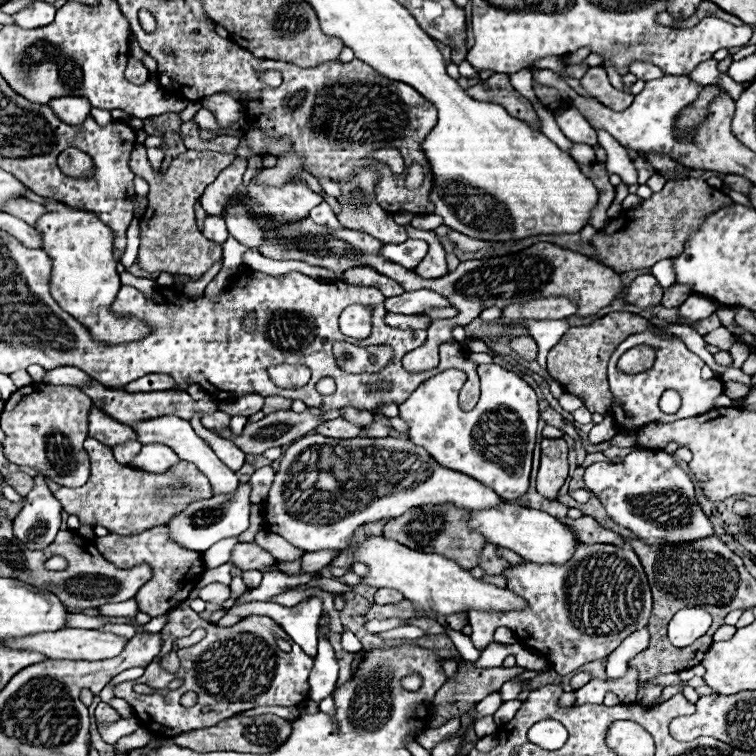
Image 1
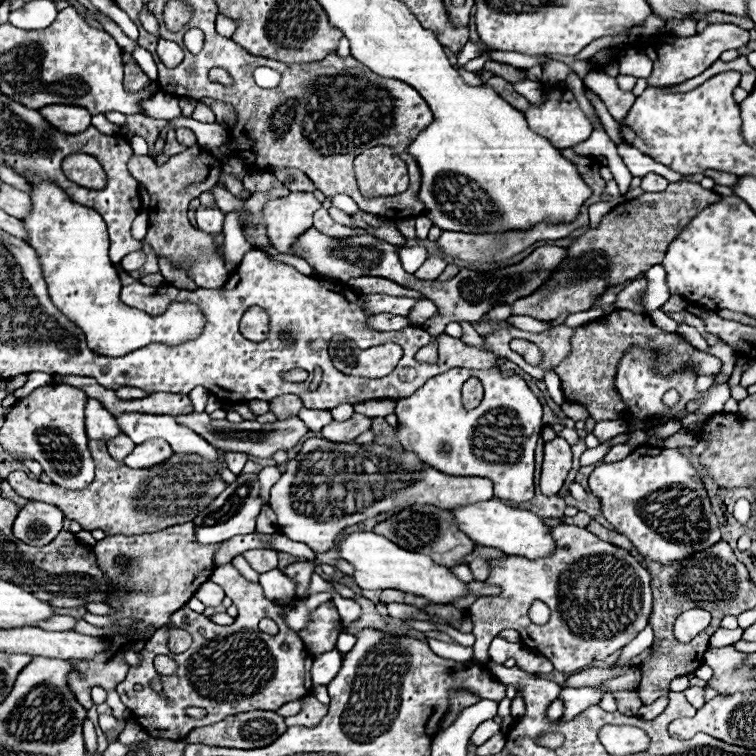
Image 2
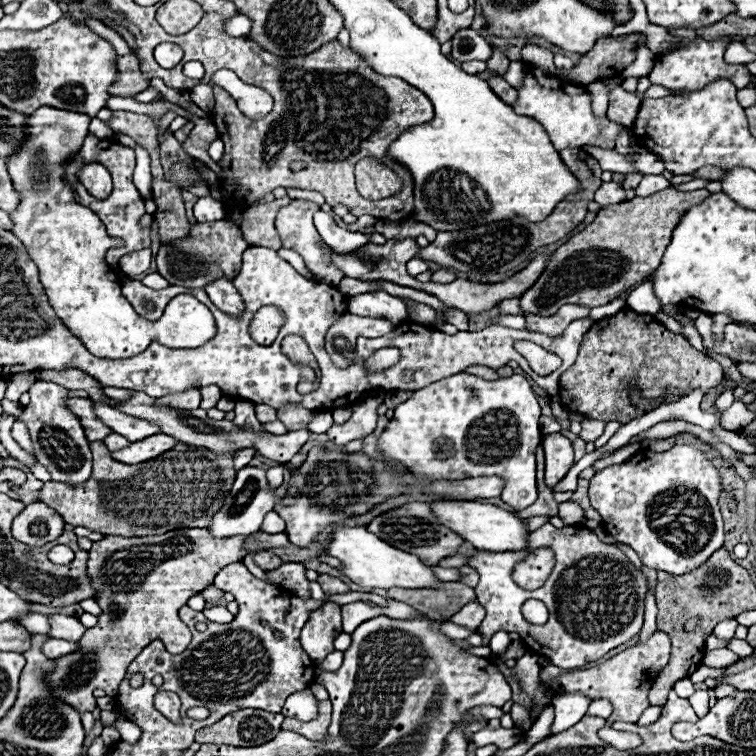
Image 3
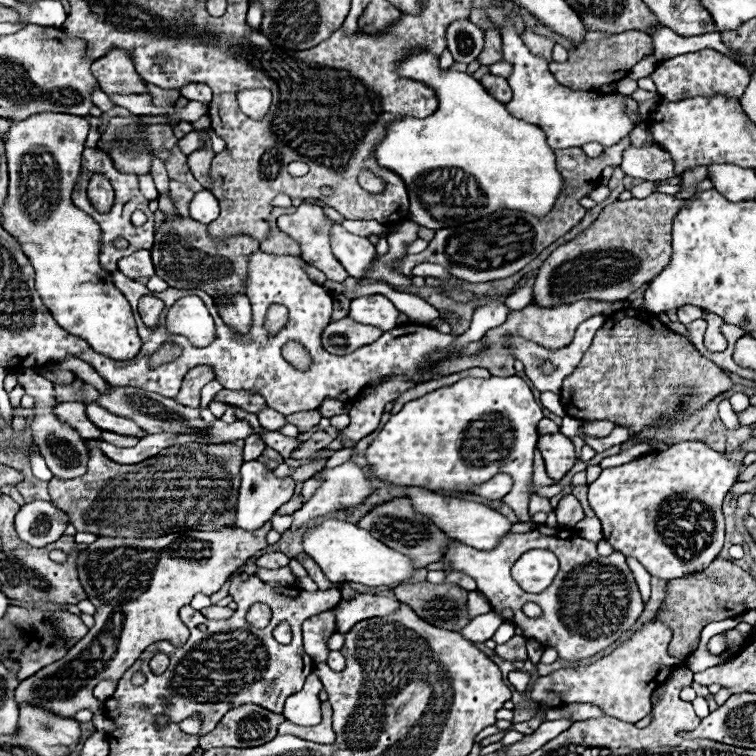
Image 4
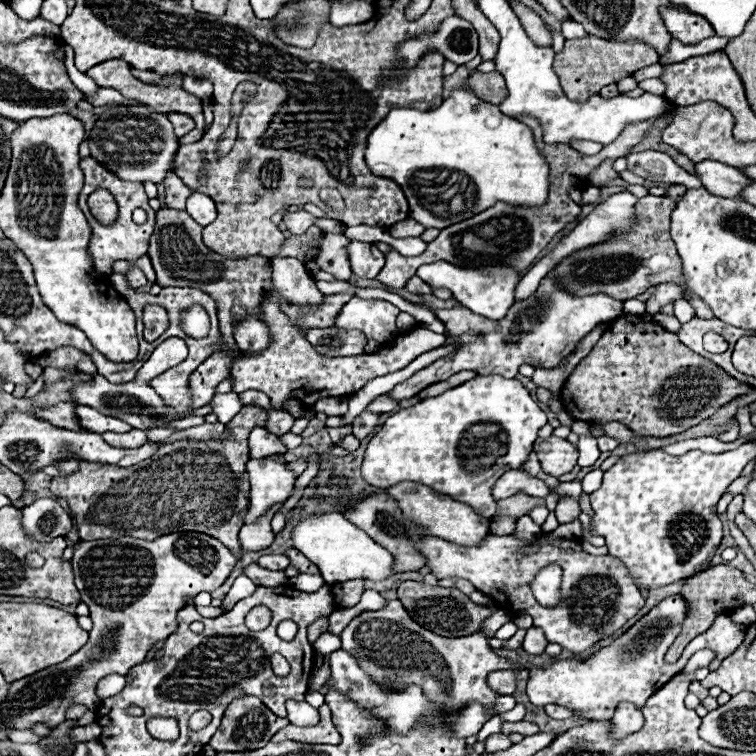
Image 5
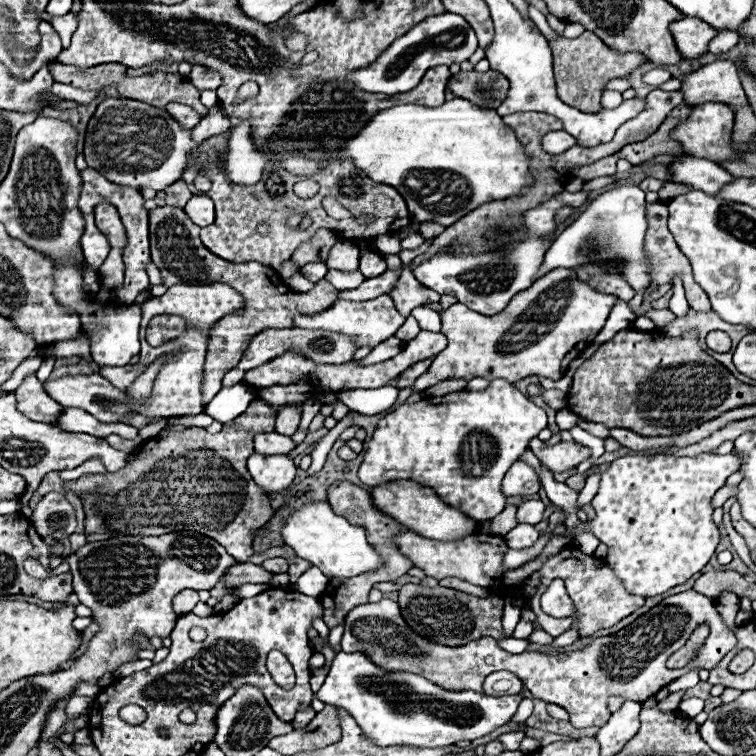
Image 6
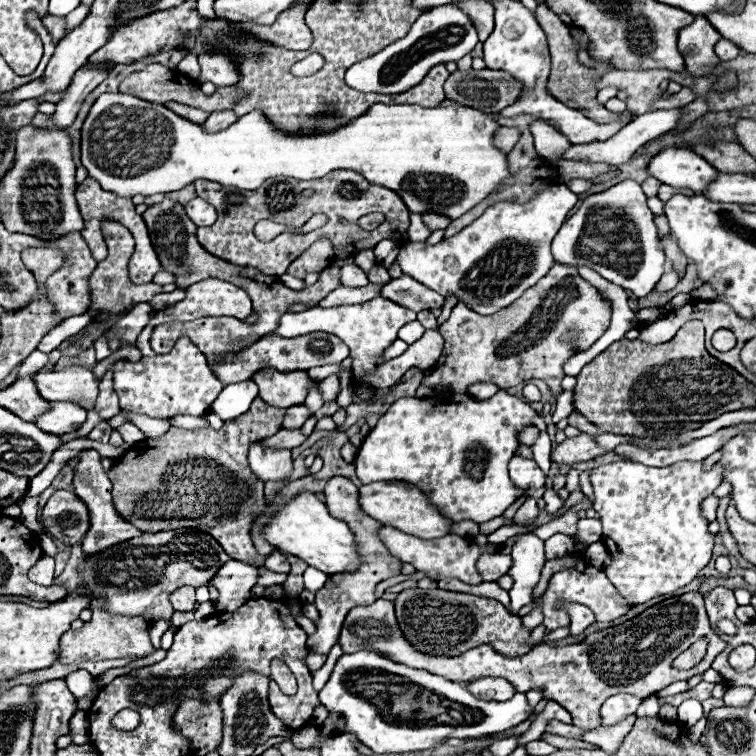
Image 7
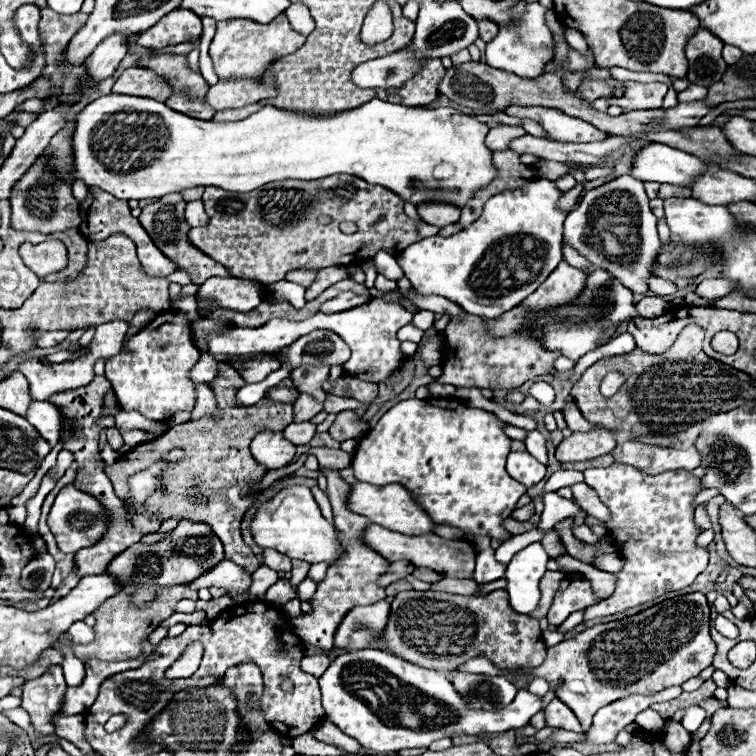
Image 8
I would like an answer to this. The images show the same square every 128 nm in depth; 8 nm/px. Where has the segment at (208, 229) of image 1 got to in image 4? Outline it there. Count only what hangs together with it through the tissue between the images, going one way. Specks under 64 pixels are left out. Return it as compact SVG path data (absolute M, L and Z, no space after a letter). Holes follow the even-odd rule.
M202 190L198 194L194 194L192 202L190 202L190 218L198 220L202 224L210 224L212 220L216 220L220 214L218 208L218 200L210 190Z

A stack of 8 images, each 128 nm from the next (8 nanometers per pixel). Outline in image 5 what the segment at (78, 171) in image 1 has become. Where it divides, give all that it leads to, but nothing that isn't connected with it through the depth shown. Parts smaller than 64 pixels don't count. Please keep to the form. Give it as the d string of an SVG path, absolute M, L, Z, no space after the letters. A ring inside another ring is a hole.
M104 188L94 190L88 196L87 202L92 214L96 216L96 220L100 220L102 224L112 224L112 220L116 220L116 212L118 212L116 200L108 190L104 190Z

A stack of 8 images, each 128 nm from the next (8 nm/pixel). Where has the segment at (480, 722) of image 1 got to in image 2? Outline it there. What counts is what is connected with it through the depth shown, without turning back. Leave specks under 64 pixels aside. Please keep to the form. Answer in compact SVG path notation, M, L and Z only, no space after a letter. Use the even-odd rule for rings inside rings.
M486 720L486 722L482 722L482 724L476 728L476 732L472 734L472 742L474 742L476 746L480 746L480 744L484 744L490 736L494 736L498 730L500 730L500 726L498 726L494 720Z

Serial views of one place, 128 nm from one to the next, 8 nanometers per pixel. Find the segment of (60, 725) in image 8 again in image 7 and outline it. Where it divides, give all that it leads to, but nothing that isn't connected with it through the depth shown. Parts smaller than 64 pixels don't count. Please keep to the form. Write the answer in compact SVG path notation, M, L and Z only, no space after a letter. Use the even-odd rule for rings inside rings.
M77 710L70 720L70 736L74 744L88 744L89 720L86 711Z

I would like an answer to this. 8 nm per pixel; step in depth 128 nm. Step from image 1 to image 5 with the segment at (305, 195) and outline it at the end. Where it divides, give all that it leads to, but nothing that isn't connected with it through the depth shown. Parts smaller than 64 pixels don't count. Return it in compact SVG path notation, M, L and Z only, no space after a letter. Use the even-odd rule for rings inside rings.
M298 210L298 212L288 212L288 214L284 214L282 222L286 224L286 228L288 228L290 234L302 236L302 234L308 232L310 226L314 226L316 216L312 216L312 214L306 212L306 210ZM322 232L320 238L316 240L314 262L320 266L320 270L330 272L336 280L348 280L352 276L344 244L348 244L348 238L344 234L332 232Z

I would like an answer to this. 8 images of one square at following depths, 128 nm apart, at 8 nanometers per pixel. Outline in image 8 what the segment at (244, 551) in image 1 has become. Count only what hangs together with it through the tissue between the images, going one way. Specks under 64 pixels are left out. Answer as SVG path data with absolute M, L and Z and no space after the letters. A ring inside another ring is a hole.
M264 550L264 566L276 570L276 572L290 572L292 562L288 556L276 552L276 550Z

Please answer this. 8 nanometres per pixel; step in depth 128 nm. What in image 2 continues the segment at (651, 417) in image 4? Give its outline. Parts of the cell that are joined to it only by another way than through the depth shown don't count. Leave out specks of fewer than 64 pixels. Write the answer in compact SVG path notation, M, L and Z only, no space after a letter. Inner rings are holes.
M614 310L604 318L598 318L590 324L574 328L574 334L570 338L570 354L554 368L554 372L562 380L562 390L566 400L586 406L586 410L590 412L590 418L594 420L618 420L624 412L624 402L620 400L620 394L614 388L614 376L616 376L616 366L620 362L620 356L632 344L640 344L644 348L656 348L660 352L660 360L656 360L658 372L672 372L672 368L682 368L684 364L694 362L698 366L698 374L716 376L722 366L722 362L716 356L696 350L678 334L662 332L660 328L656 328L650 322L648 314Z

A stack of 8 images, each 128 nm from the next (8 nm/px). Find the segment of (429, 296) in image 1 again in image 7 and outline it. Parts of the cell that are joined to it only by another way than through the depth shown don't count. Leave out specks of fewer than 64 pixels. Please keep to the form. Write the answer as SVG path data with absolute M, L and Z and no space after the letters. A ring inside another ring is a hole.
M374 298L364 304L342 304L342 306L332 306L332 308L320 308L314 306L304 312L286 312L280 318L280 326L276 330L278 336L302 336L308 332L328 332L334 336L340 336L350 346L350 356L352 356L352 372L372 372L376 364L382 364L380 354L396 340L398 330L408 324L408 320L416 320L416 312L402 308L394 304L388 298Z

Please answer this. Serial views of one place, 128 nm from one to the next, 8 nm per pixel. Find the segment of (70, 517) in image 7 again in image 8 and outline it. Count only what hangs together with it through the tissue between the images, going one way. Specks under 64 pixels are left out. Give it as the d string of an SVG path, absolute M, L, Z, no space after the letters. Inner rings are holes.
M68 484L60 490L60 494L56 496L52 510L48 514L48 526L52 530L52 534L56 536L58 548L62 552L78 552L80 548L90 546L94 540L98 540L104 534L104 512L102 506L96 498L80 492L78 488L74 488L74 484Z

